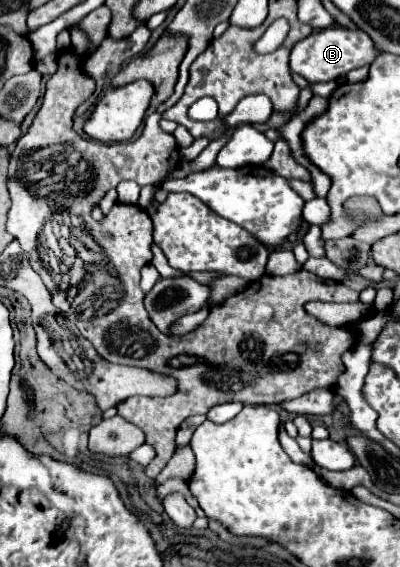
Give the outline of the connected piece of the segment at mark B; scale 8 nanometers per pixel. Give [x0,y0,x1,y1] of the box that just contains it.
[290,27,382,83]

